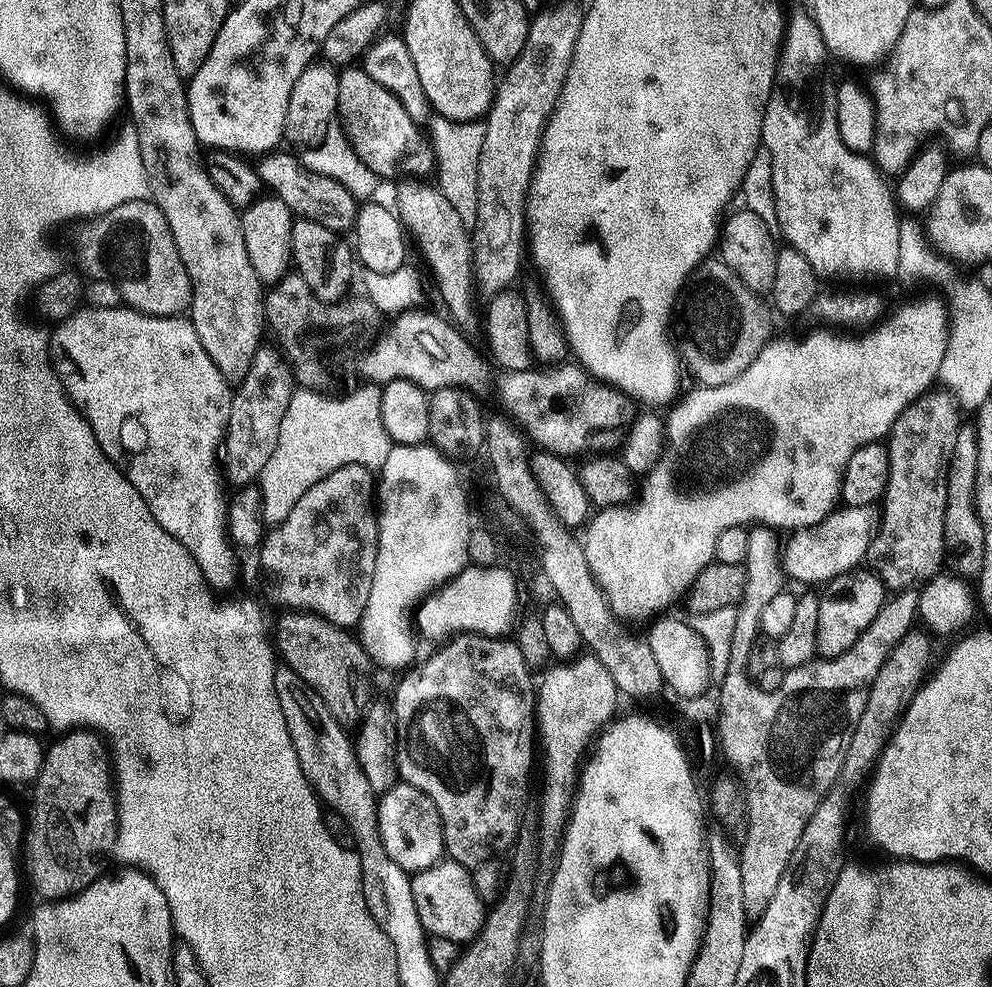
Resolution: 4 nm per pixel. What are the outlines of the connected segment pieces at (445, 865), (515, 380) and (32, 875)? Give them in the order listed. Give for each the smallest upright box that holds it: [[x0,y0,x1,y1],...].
[[412,858,486,945],[498,363,633,458],[22,730,119,902]]

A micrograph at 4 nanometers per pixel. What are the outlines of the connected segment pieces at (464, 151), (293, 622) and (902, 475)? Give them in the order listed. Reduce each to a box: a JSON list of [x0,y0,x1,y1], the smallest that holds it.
[[426,114,486,226],[274,610,372,721],[867,390,962,593]]

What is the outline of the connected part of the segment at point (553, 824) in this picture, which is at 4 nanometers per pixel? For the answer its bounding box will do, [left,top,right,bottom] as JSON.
[536,654,618,837]

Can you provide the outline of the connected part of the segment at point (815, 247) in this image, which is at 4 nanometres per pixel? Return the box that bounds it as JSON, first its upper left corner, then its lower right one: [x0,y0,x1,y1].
[760,90,901,286]

